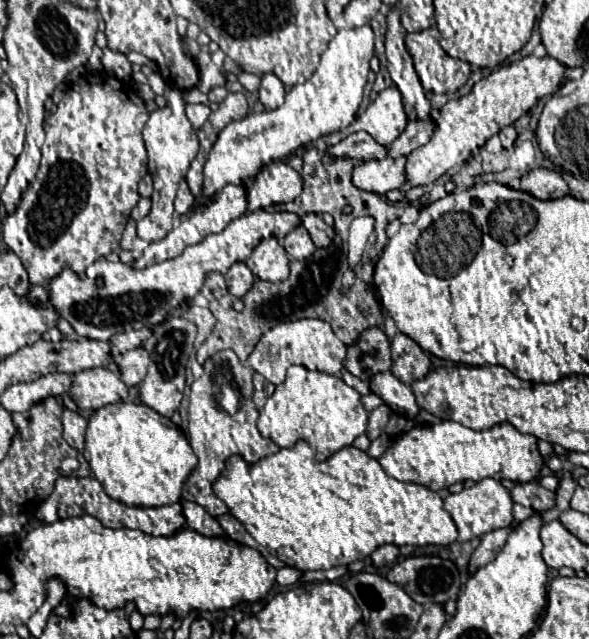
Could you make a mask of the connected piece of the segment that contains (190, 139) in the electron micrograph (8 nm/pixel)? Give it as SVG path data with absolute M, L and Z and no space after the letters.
M167 88L163 96L167 100L167 106L151 112L143 130L145 146L149 152L149 174L153 176L153 186L155 186L151 196L153 200L151 212L149 216L137 222L137 236L147 242L161 240L161 236L165 236L169 228L173 228L173 200L175 200L181 178L187 174L189 164L199 150L197 132L185 116L185 102L181 98L181 92L175 88Z

